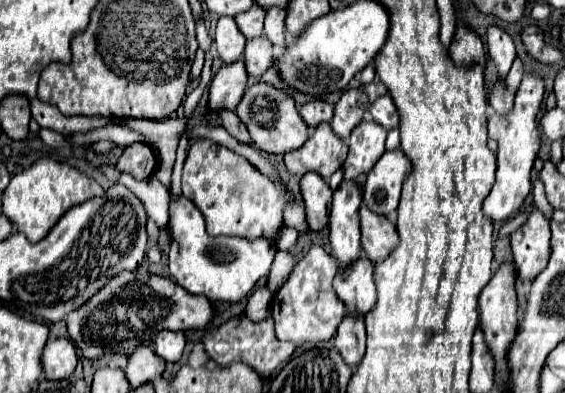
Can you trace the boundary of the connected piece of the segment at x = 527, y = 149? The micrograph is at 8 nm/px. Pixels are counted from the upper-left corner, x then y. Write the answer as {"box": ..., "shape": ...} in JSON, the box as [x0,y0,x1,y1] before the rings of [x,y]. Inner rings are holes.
{"box":[483,74,543,222],"shape":[[[525,74],[517,94],[515,94],[515,108],[507,116],[491,116],[489,118],[489,136],[499,142],[497,148],[497,174],[495,184],[489,192],[489,196],[483,202],[483,212],[493,222],[503,222],[509,216],[513,216],[525,202],[529,190],[531,190],[531,168],[535,162],[535,156],[539,152],[539,128],[537,128],[537,112],[541,108],[543,100],[543,80],[535,74]]]}

